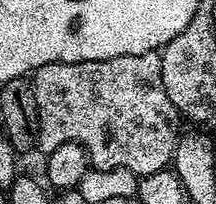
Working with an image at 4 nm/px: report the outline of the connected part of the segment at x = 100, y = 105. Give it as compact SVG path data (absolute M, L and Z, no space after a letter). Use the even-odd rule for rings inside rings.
M160 51L145 52L141 56L120 56L119 58L103 58L95 62L59 62L58 64L48 64L32 73L31 81L35 94L35 106L38 107L36 147L48 154L54 152L63 142L75 142L84 144L85 152L89 155L89 163L94 169L99 171L119 171L122 174L133 172L138 178L155 174L170 167L173 159L173 149L177 147L179 135L179 117L174 108L171 98L167 98L167 90L163 86L163 74L161 73ZM105 135L113 136L113 140L101 140Z

